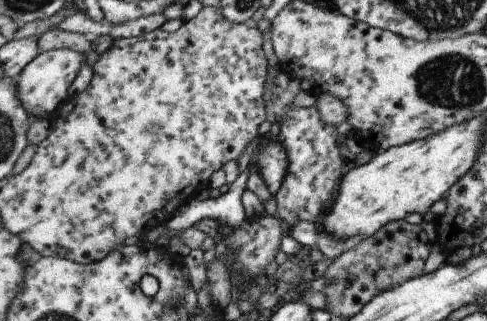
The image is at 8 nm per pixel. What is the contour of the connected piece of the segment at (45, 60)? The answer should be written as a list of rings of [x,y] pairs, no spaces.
[[[65,46],[62,49],[50,49],[40,53],[29,66],[18,76],[17,95],[25,105],[26,110],[33,118],[47,118],[49,120],[54,110],[60,108],[60,104],[64,103],[68,98],[68,90],[74,82],[74,78],[78,76],[82,62],[85,60],[86,54],[74,52]]]

